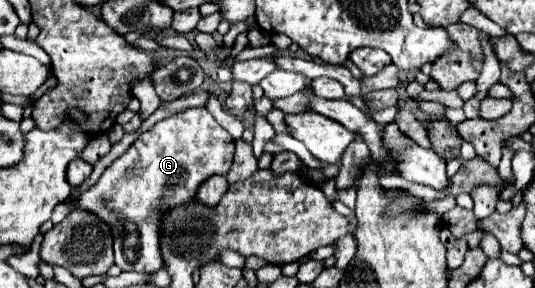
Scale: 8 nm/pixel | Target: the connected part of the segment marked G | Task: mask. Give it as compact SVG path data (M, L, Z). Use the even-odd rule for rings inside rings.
M187 108L183 112L177 112L165 120L159 120L151 130L143 132L131 146L129 150L117 158L93 184L89 190L81 192L73 202L61 202L51 220L53 224L59 224L71 210L81 208L87 210L99 218L111 228L113 234L113 248L115 248L115 264L123 272L157 272L161 270L163 256L159 248L159 238L161 238L161 220L163 212L169 212L171 208L191 204L191 200L197 194L199 184L203 184L207 178L221 174L225 176L233 164L233 138L231 134L217 124L217 120L211 116L207 108Z

